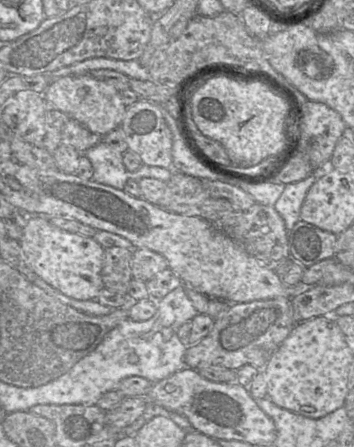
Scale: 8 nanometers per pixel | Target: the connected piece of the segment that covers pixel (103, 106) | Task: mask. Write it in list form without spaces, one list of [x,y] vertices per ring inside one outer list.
[[[90,74],[57,78],[48,85],[43,95],[56,109],[100,136],[120,127],[127,109],[120,98],[119,91],[114,86],[95,79]]]

